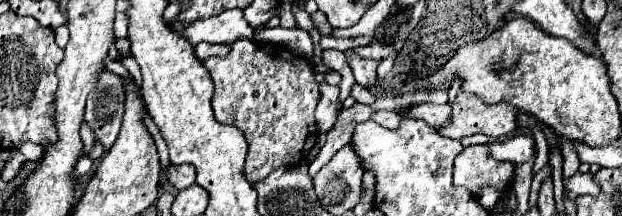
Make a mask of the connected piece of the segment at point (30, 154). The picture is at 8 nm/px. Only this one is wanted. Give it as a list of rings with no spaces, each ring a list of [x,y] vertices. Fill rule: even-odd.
[[[27,142],[27,144],[19,146],[19,152],[21,152],[27,160],[31,160],[31,162],[41,162],[41,158],[43,158],[43,146],[39,146],[39,144]]]

